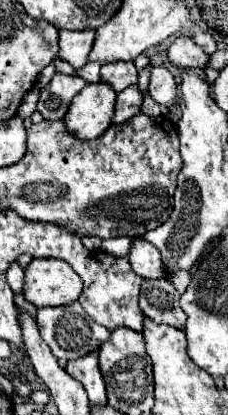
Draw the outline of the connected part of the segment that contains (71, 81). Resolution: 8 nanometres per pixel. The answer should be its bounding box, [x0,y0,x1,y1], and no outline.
[37,73,87,119]

